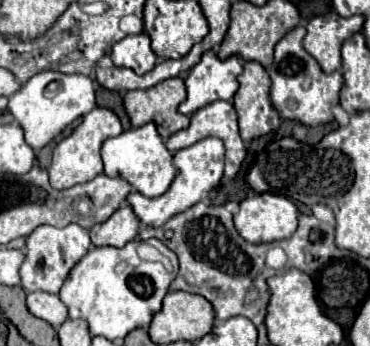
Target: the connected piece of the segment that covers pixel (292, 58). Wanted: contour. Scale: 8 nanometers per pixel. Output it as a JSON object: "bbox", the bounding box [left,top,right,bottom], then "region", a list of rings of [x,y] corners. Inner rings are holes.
{"bbox":[268,25,344,125],"region":[[[298,25],[296,29],[288,31],[280,43],[274,49],[274,63],[268,67],[268,75],[272,79],[270,87],[270,99],[276,111],[286,121],[300,121],[302,125],[324,125],[330,123],[332,117],[332,105],[338,103],[340,89],[344,85],[342,73],[324,73],[318,65],[318,61],[302,47],[302,39],[306,35],[306,29]]]}

